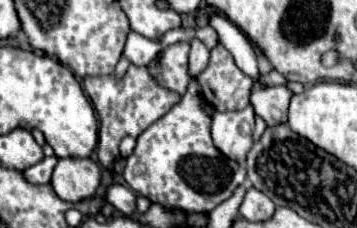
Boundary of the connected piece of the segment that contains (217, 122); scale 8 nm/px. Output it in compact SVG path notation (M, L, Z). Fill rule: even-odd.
M246 106L238 112L214 112L212 116L212 140L214 146L230 160L244 164L252 146L254 108Z

